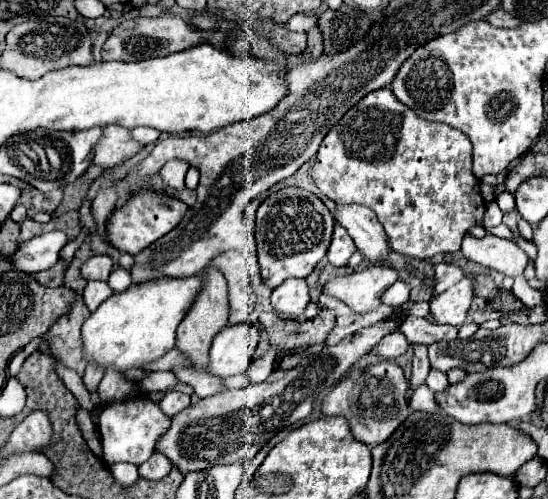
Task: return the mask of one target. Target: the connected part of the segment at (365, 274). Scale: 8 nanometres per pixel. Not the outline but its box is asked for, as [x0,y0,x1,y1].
[324,264,398,312]

